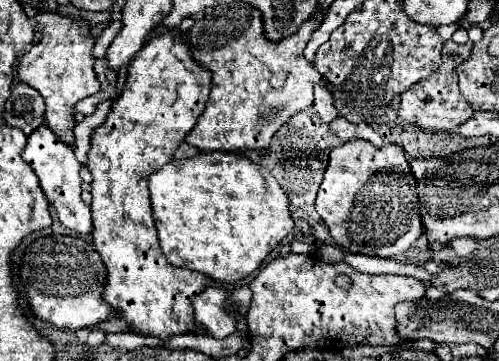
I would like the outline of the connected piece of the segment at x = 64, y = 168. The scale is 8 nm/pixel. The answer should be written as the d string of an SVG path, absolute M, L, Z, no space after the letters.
M40 125L30 137L28 137L28 145L22 151L24 161L34 169L34 173L40 179L42 191L48 197L48 201L54 205L58 219L62 225L66 225L72 231L78 233L90 233L92 231L92 217L90 217L90 207L80 199L80 185L82 185L82 177L80 177L80 163L74 155L74 151L62 143L46 125Z

